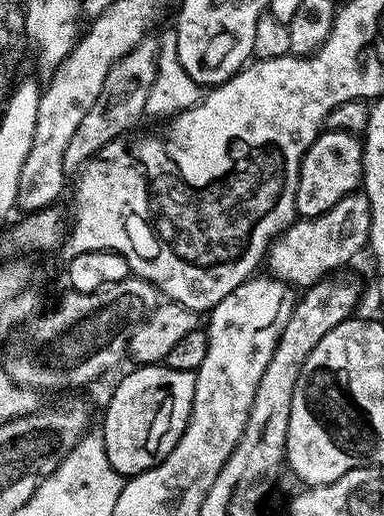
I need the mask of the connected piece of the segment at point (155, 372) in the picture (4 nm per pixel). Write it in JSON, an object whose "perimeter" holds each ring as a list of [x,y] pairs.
{"perimeter":[[[162,362],[143,364],[135,369],[115,386],[100,428],[108,462],[123,478],[139,476],[172,454],[186,429],[196,390],[193,372],[172,370]]]}

